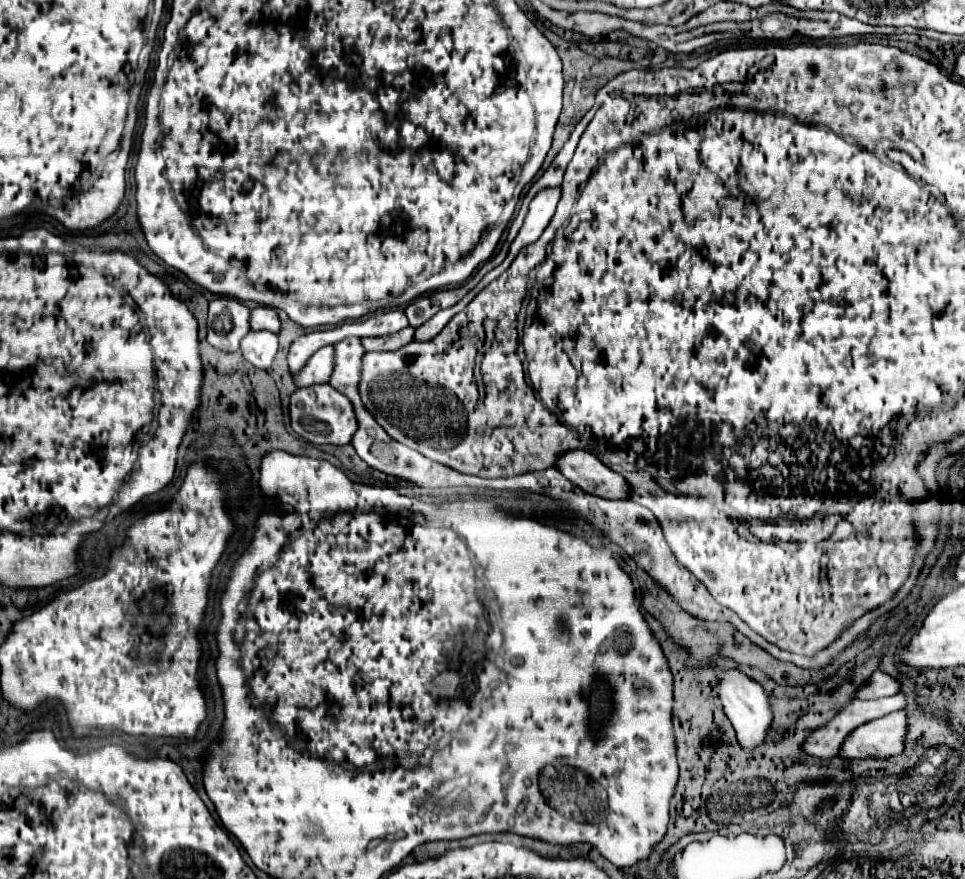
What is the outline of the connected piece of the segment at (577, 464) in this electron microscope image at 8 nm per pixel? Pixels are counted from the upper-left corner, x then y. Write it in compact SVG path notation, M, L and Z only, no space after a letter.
M586 450L566 452L558 460L558 470L588 494L596 494L606 500L632 498L632 488L628 486L626 478L614 470L608 470L608 466Z

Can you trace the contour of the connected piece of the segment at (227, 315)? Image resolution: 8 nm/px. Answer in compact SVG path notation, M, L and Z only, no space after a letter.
M216 298L210 302L208 310L208 344L222 352L236 352L240 348L240 340L250 332L250 308L232 298Z

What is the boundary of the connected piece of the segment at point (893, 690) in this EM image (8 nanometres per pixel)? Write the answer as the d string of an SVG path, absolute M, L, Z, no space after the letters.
M876 670L870 676L870 680L856 692L856 698L870 700L870 698L882 698L882 696L894 696L900 692L900 688L902 688L902 684L898 678L892 678L886 672Z

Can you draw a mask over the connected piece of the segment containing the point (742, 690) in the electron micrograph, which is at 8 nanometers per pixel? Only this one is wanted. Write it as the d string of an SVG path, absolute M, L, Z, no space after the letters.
M718 670L718 676L720 676L720 690L718 690L720 700L722 700L726 716L730 718L730 722L736 730L738 744L748 752L760 748L764 744L764 738L772 730L772 722L774 722L768 694L764 692L764 688L760 684L756 684L754 680L750 680L748 676L744 676L738 670Z

